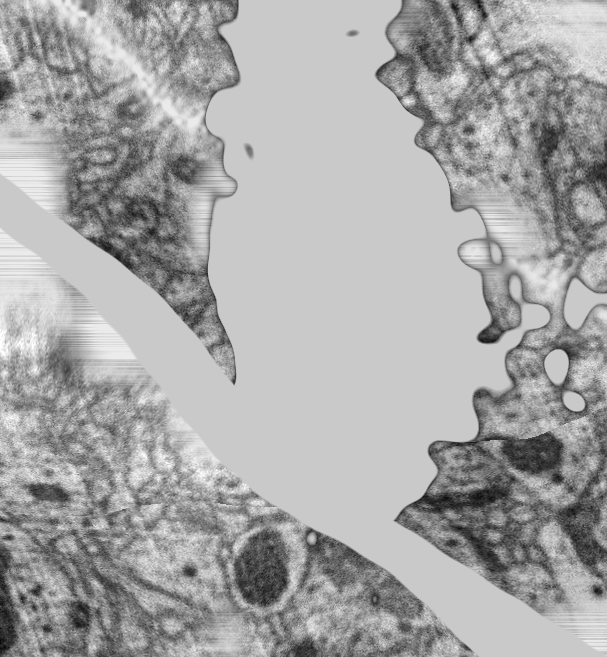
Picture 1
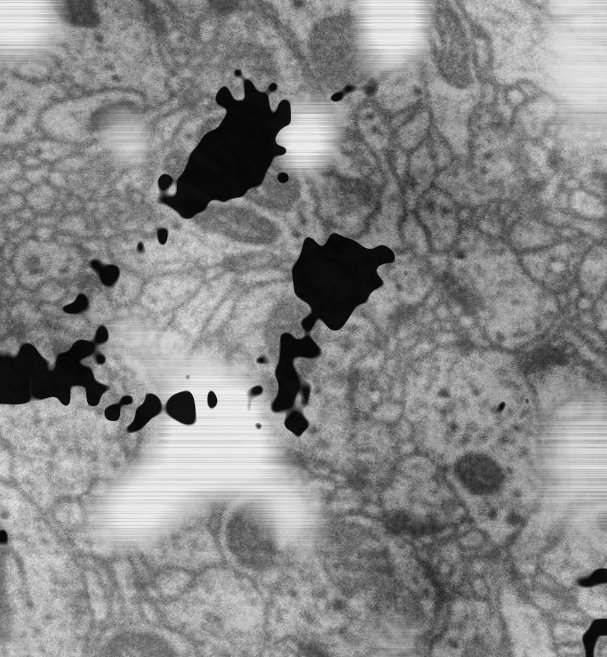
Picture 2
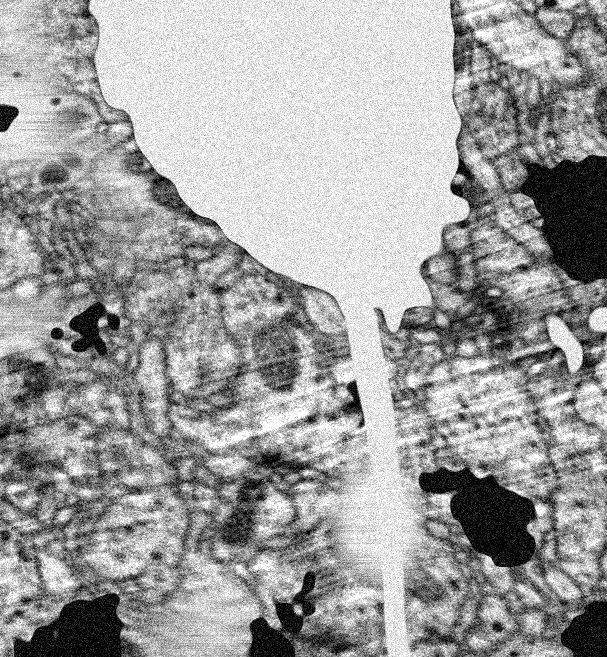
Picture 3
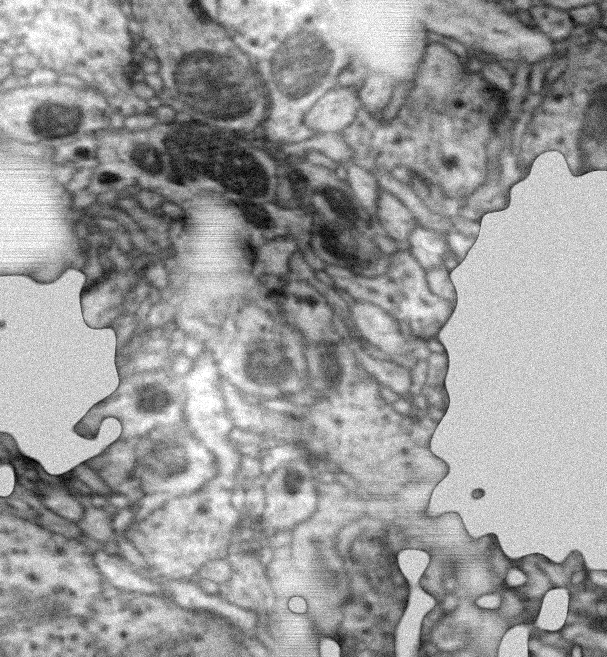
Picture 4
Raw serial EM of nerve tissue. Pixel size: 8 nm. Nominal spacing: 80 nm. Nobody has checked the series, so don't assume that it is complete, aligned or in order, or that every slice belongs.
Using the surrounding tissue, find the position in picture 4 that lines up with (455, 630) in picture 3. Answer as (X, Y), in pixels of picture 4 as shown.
(434, 637)

